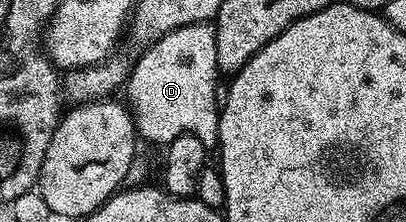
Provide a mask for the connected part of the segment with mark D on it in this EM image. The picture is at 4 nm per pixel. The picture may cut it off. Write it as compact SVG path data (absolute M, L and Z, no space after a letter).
M209 22L199 24L187 24L183 28L175 28L167 32L158 42L144 47L140 51L137 62L132 63L129 71L127 91L127 105L133 115L133 122L137 125L137 133L142 139L154 142L160 148L168 147L179 136L190 134L199 140L207 148L217 146L219 136L219 90L217 94L217 49L215 40L217 31Z

